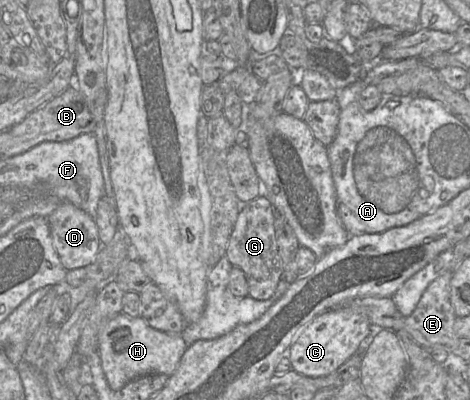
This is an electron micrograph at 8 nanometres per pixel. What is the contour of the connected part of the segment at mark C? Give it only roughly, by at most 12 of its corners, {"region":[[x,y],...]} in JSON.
{"region":[[349,306],[314,317],[288,349],[291,370],[327,376],[370,333]]}

